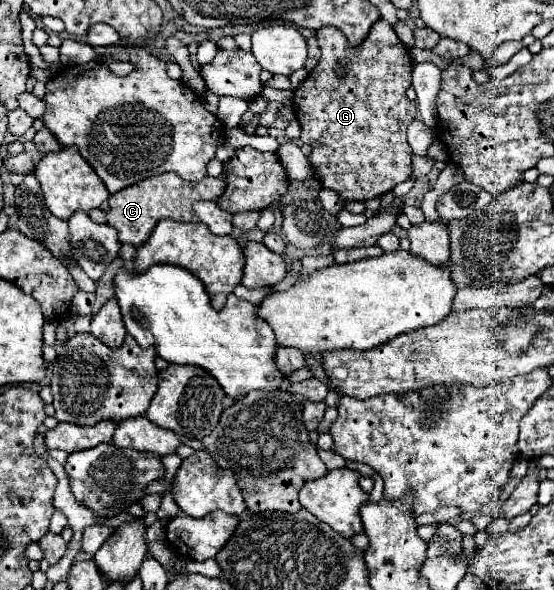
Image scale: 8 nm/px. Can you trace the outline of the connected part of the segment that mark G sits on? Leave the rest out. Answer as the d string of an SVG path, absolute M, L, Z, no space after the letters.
M384 19L374 23L360 45L350 45L336 27L318 29L316 39L322 57L292 97L302 125L300 141L312 145L308 163L322 187L336 191L342 201L382 197L412 173L406 125L418 109L406 97L412 73L410 53Z

